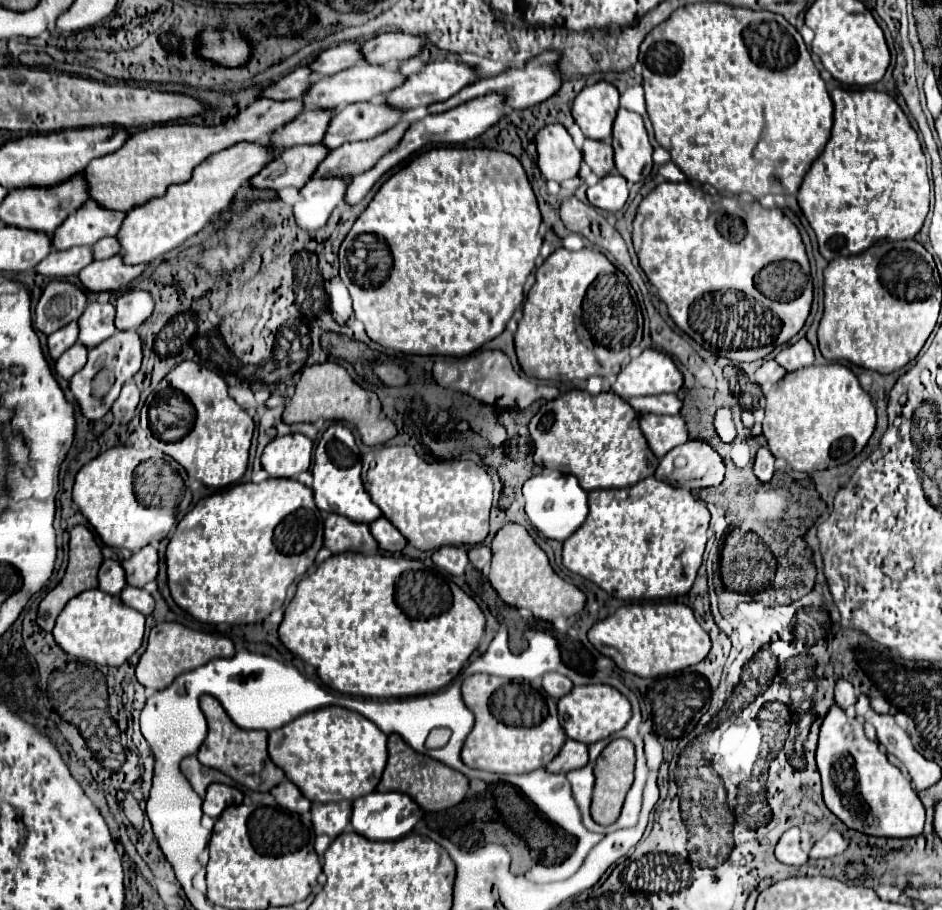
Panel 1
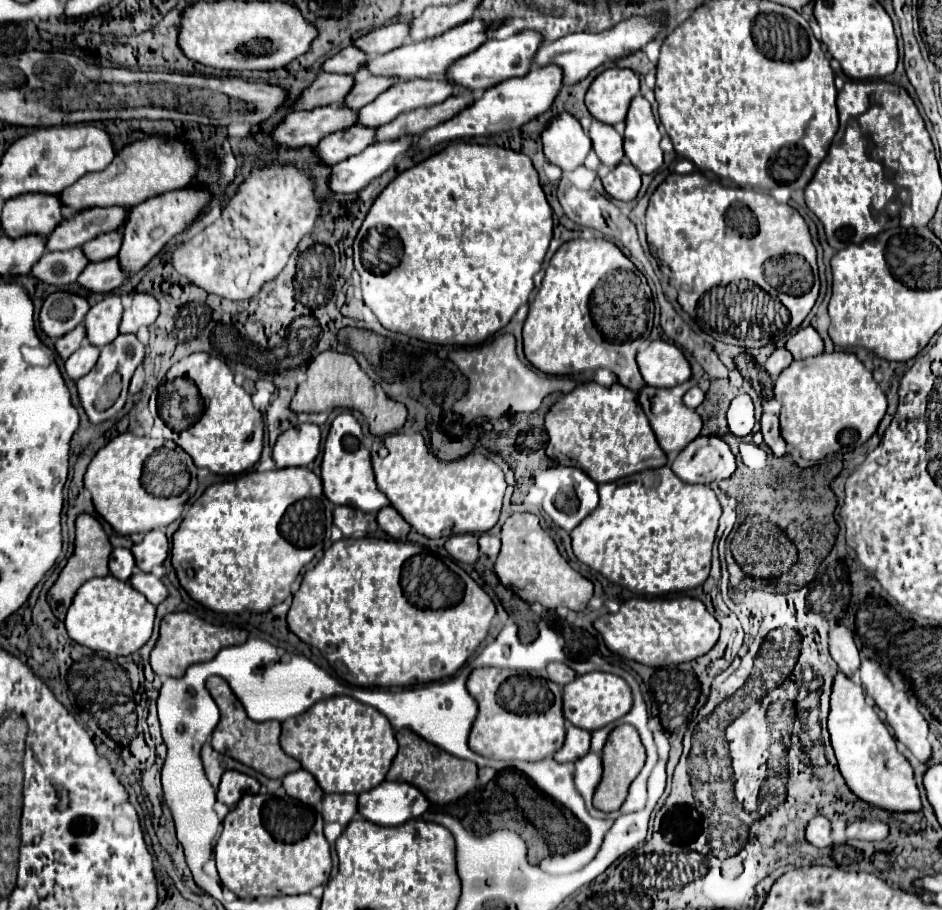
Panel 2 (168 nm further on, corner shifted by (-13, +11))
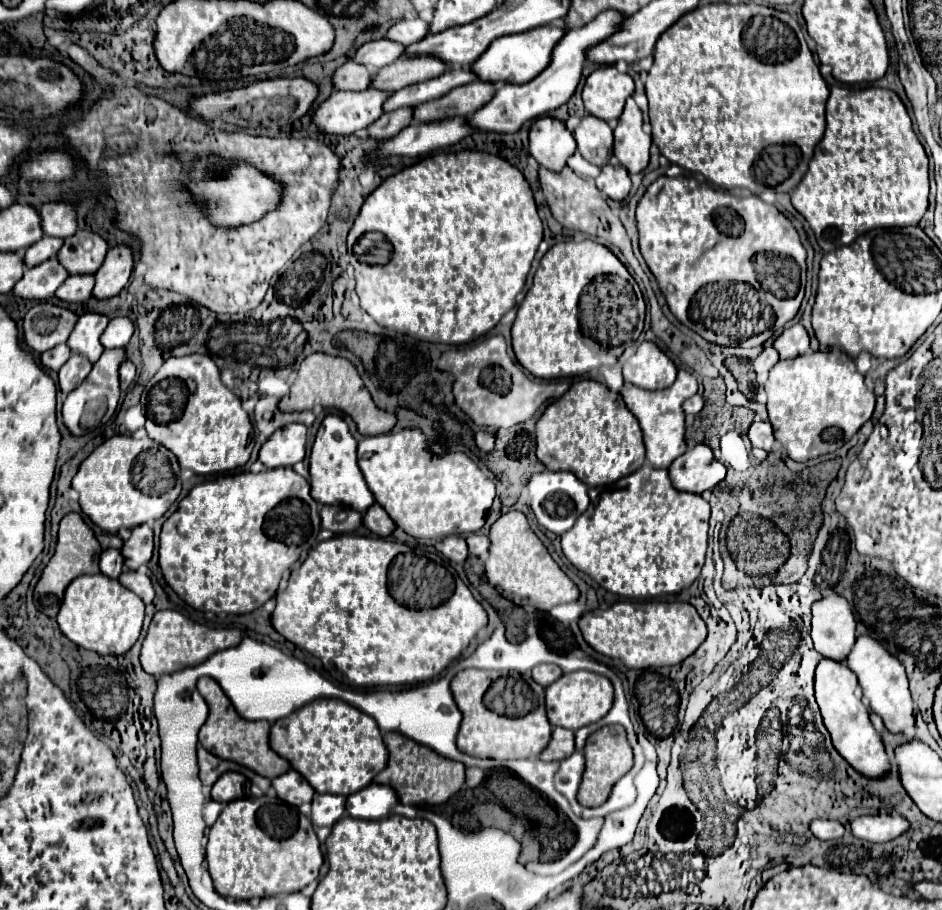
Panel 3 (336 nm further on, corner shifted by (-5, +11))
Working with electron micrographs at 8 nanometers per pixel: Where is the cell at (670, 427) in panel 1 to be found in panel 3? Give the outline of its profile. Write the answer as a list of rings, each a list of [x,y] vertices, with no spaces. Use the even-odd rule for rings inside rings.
[[[678,370],[678,378],[670,388],[664,390],[642,390],[638,386],[632,384],[624,384],[620,388],[620,396],[626,402],[628,410],[636,416],[642,432],[644,432],[644,446],[646,446],[646,460],[652,464],[652,468],[668,468],[672,464],[672,460],[676,460],[678,456],[682,456],[688,446],[684,442],[684,410],[682,404],[684,400],[688,400],[690,396],[694,396],[698,390],[698,382],[694,378],[694,374],[686,372],[686,370]]]

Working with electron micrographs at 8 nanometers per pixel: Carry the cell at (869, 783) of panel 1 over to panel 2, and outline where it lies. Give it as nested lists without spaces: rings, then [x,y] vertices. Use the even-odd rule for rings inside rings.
[[[842,672],[836,674],[834,686],[832,686],[832,696],[830,696],[830,716],[828,716],[828,732],[832,740],[832,748],[838,760],[840,774],[844,776],[850,792],[860,798],[862,802],[882,808],[886,812],[920,812],[922,810],[922,800],[920,800],[920,790],[914,780],[914,770],[910,762],[898,752],[894,736],[888,732],[888,726],[882,724],[878,714],[874,712],[872,706],[866,704],[864,700],[864,690],[858,686],[852,678],[844,676]]]

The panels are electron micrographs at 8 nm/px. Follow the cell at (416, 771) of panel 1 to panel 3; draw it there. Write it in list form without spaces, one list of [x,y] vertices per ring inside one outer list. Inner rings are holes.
[[[384,732],[384,742],[388,748],[388,764],[384,768],[384,772],[380,772],[380,776],[376,776],[374,782],[378,784],[388,784],[400,804],[442,804],[446,802],[450,796],[454,796],[462,784],[464,784],[464,764],[454,762],[450,758],[444,758],[440,754],[436,754],[432,748],[422,746],[398,732]]]

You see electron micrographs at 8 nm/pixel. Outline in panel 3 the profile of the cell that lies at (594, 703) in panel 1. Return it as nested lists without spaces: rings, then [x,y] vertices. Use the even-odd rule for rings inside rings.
[[[578,670],[572,674],[562,674],[560,680],[552,682],[552,686],[546,686],[546,712],[552,726],[564,726],[568,730],[580,730],[592,722],[598,722],[602,716],[608,714],[614,702],[614,688],[608,678]]]

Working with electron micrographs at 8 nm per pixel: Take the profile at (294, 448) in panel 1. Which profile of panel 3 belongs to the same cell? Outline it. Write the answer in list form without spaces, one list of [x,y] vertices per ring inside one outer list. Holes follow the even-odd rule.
[[[286,424],[260,448],[258,460],[267,470],[292,468],[306,456],[306,426]]]

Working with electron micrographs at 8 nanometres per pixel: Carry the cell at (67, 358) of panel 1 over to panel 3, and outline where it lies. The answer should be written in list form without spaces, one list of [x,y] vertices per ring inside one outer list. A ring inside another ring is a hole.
[[[72,354],[70,360],[58,372],[58,386],[60,386],[62,394],[68,394],[74,388],[78,388],[86,380],[90,370],[92,370],[92,364],[84,356]]]

